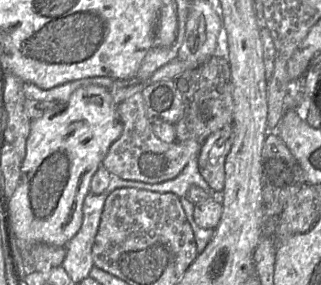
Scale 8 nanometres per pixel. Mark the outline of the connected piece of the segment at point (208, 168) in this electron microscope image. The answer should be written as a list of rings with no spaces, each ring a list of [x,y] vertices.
[[[226,125],[211,134],[201,145],[198,153],[198,167],[201,175],[214,191],[221,192],[225,185],[225,161],[234,139],[233,125]]]

